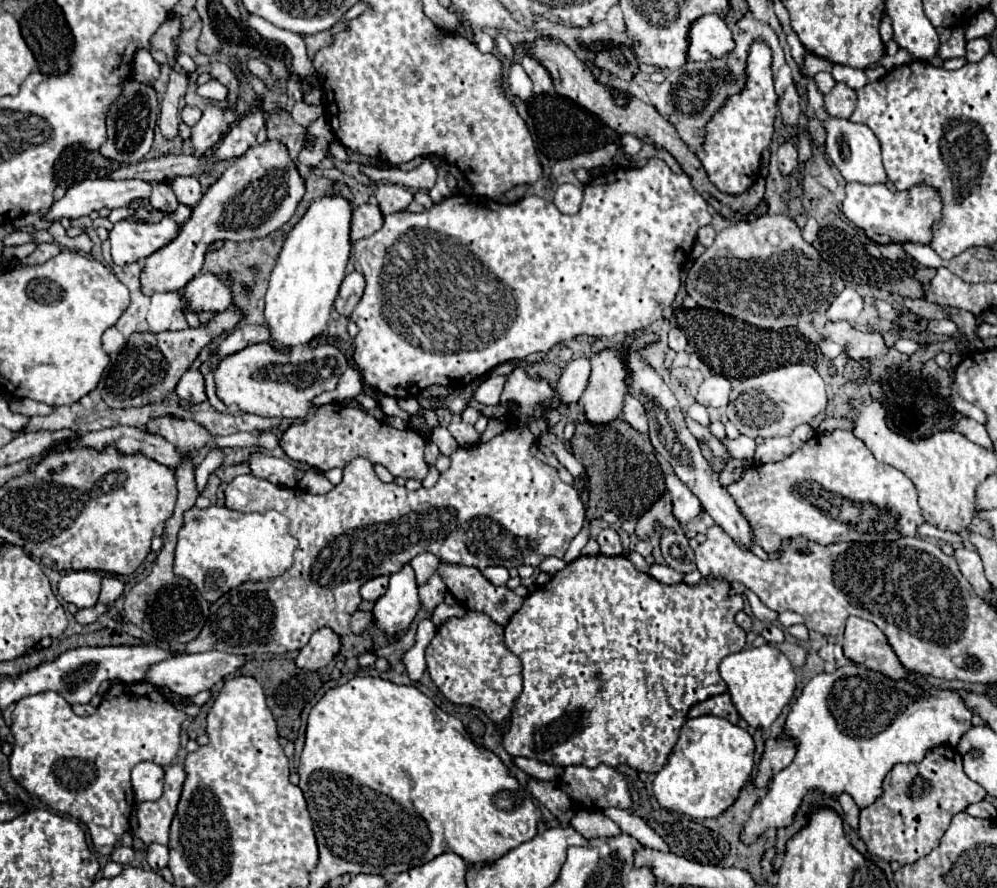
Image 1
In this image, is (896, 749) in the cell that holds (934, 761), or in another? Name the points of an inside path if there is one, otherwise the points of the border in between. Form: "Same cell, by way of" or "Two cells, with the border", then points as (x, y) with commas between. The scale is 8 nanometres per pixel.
Two cells, with the border (860, 810), (872, 806), (881, 798), (885, 778), (896, 765), (918, 764), (925, 759), (929, 752), (944, 745), (956, 748)

